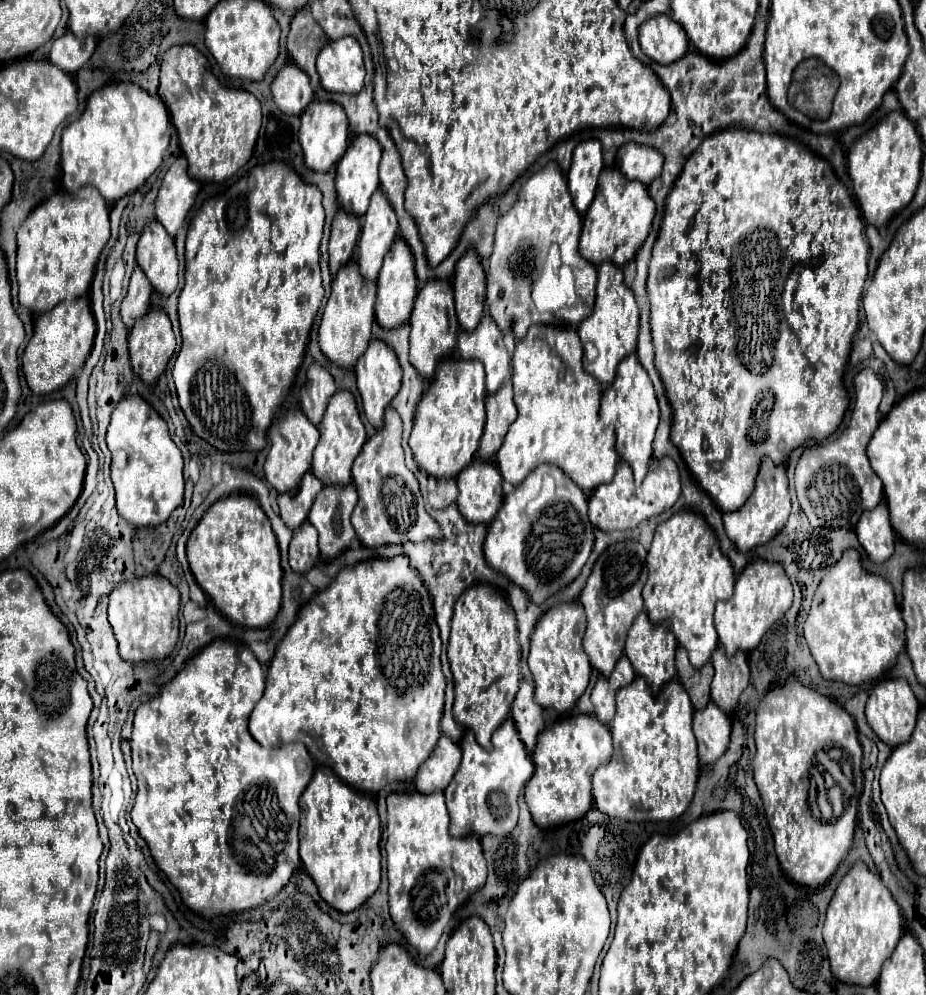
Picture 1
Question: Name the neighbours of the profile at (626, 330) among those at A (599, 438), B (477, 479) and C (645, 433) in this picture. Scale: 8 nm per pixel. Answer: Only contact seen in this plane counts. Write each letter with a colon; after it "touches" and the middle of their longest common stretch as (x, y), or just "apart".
A: touches (582, 361)
B: apart
C: touches (616, 370)

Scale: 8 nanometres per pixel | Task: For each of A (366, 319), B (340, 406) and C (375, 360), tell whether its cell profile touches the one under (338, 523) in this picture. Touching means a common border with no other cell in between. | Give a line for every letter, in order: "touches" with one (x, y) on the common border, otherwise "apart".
A: apart
B: touches (337, 485)
C: apart

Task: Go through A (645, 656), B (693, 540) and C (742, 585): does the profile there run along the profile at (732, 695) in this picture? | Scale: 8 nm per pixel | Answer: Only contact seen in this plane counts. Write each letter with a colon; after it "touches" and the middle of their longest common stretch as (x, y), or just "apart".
A: apart
B: touches (712, 653)
C: touches (734, 654)

